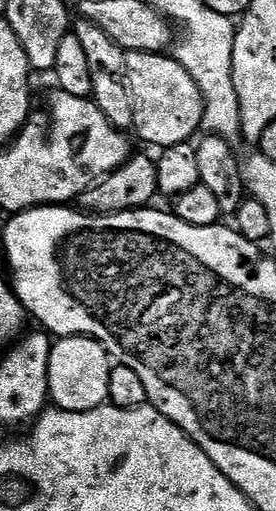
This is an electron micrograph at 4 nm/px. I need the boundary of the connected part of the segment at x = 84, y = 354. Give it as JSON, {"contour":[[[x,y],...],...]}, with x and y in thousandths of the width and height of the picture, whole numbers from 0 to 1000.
{"contour":[[[221,661],[192,667],[174,706],[174,775],[210,802],[312,806],[351,802],[391,787],[399,728],[409,710],[366,669],[333,661]]]}

